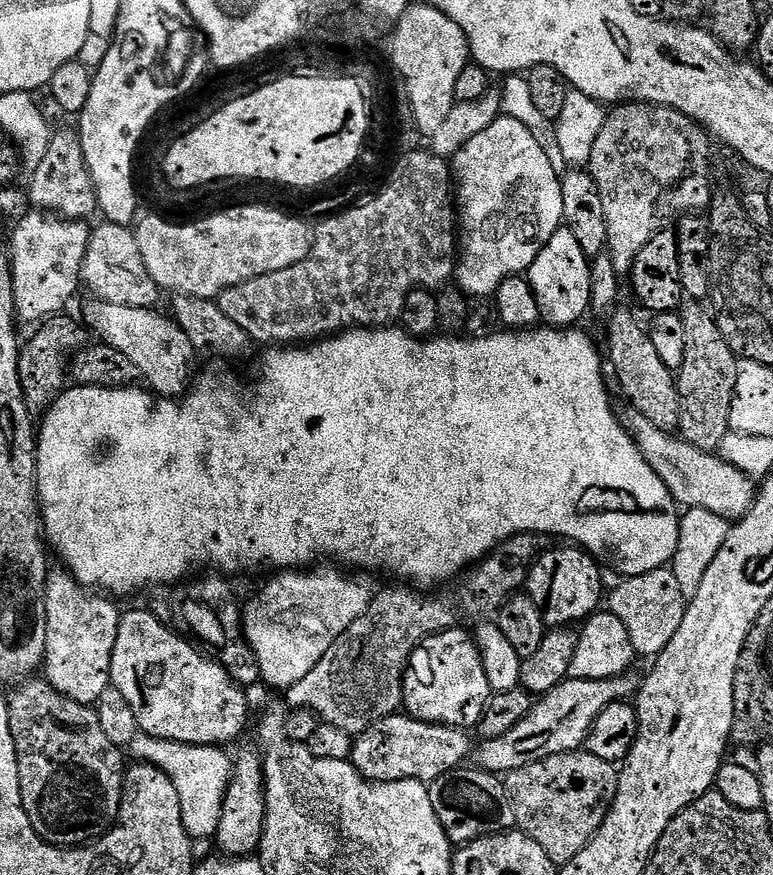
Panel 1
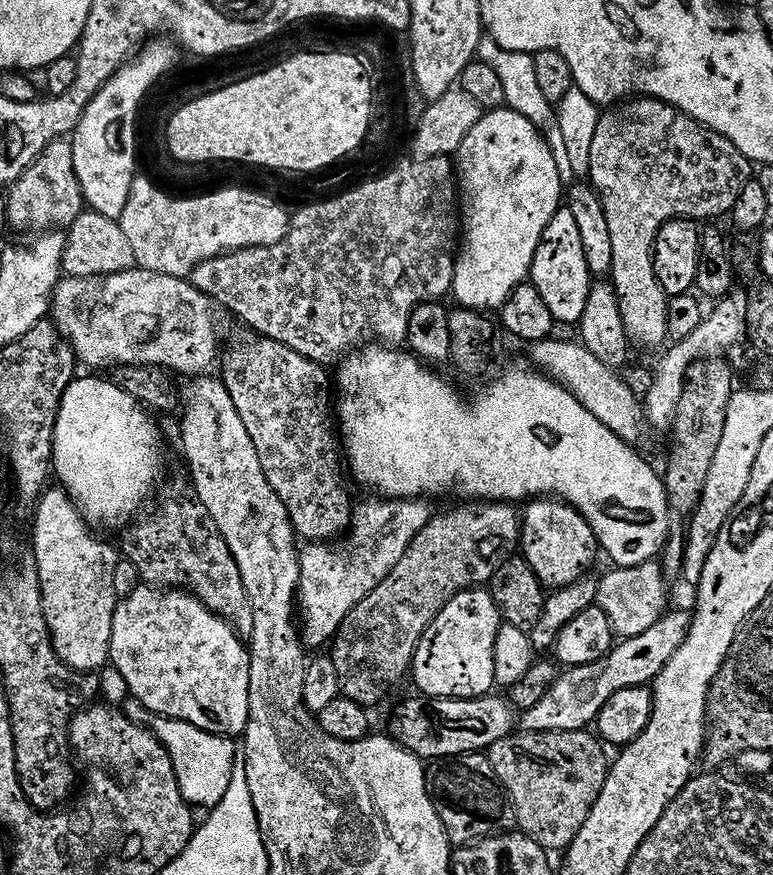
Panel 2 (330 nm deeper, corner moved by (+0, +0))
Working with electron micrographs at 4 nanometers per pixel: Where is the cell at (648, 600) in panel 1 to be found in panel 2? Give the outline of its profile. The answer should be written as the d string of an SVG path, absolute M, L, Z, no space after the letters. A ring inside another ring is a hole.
M659 561L615 569L600 582L597 605L607 616L613 633L621 639L637 637L654 626L668 610L670 594ZM667 604L667 605L666 605Z

